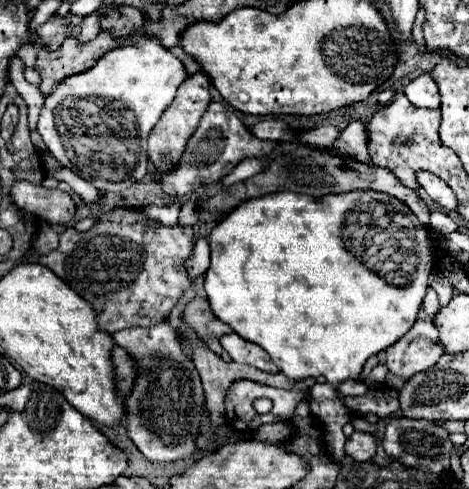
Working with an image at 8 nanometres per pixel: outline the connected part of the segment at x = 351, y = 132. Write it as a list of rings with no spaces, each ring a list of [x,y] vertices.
[[[353,119],[339,135],[339,139],[333,143],[333,151],[351,159],[357,159],[361,163],[369,163],[367,153],[367,135],[365,135],[365,123],[361,119]]]

